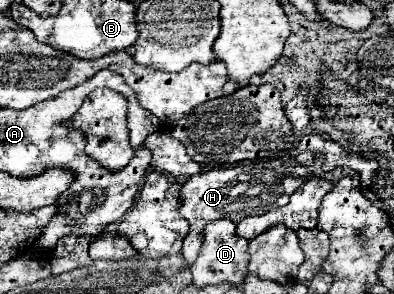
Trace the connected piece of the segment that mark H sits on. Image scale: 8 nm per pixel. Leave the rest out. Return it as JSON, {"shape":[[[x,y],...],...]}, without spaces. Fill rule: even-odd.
{"shape":[[[308,134],[298,142],[294,150],[286,152],[284,156],[270,158],[270,160],[256,160],[256,162],[248,162],[242,166],[230,166],[230,168],[220,168],[220,170],[202,172],[198,176],[190,176],[180,188],[180,214],[190,224],[188,236],[184,238],[184,246],[182,246],[182,256],[186,264],[190,266],[200,251],[200,244],[196,244],[196,228],[202,228],[216,218],[228,218],[238,224],[240,220],[248,216],[262,216],[278,206],[288,204],[288,198],[292,196],[292,192],[300,188],[304,182],[322,178],[326,172],[334,170],[336,166],[358,170],[362,176],[364,188],[372,184],[372,176],[378,170],[378,164],[374,160],[364,160],[358,154],[346,152],[332,140],[322,140],[316,134]],[[246,178],[262,178],[262,190],[258,188],[258,184]]]}

